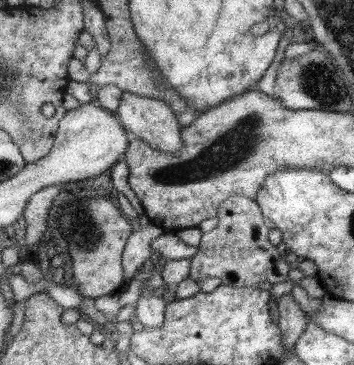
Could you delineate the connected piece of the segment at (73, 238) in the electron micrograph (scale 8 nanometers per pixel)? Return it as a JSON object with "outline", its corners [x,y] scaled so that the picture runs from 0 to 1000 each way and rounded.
{"outline":[[[280,529],[263,545],[218,545],[189,556],[167,573],[161,605],[206,721],[201,748],[209,775],[218,775],[218,803],[263,819],[285,808],[333,803],[331,792],[347,770],[347,671],[356,671],[370,641],[364,605],[336,584],[336,573],[314,551],[297,551],[291,529]]]}

